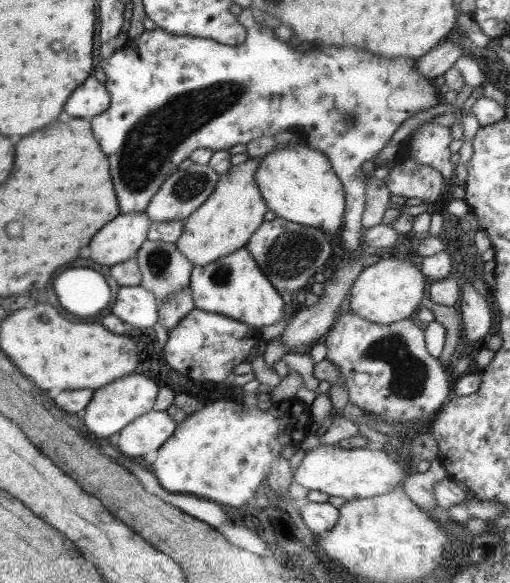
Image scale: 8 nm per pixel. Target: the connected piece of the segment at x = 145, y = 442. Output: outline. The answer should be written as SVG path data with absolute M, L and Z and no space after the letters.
M152 409L120 432L118 448L126 456L144 456L158 451L175 433L177 426L167 411Z

